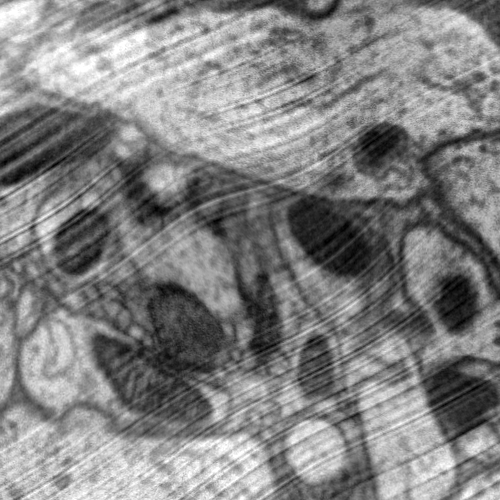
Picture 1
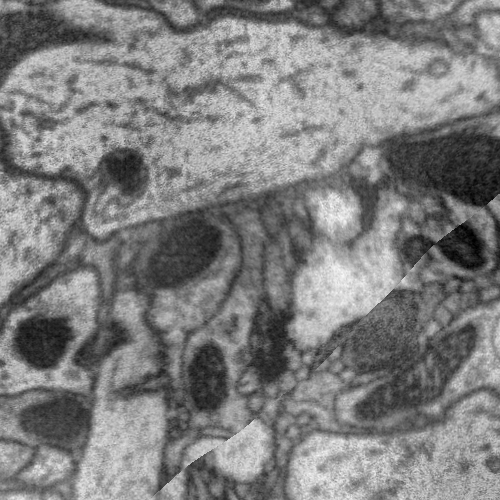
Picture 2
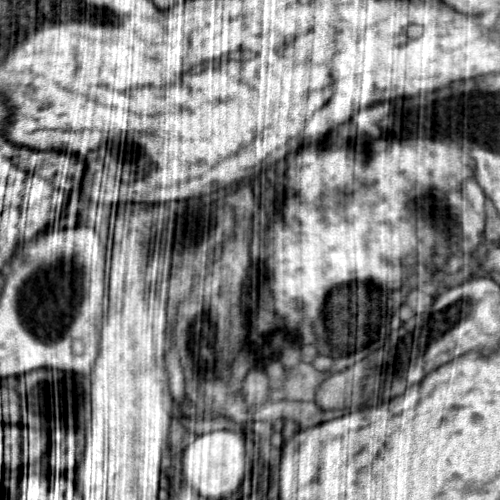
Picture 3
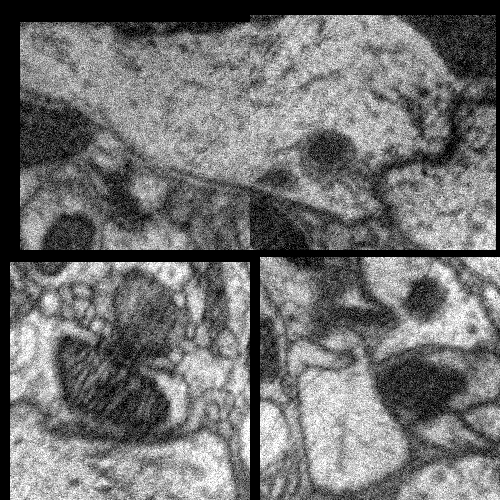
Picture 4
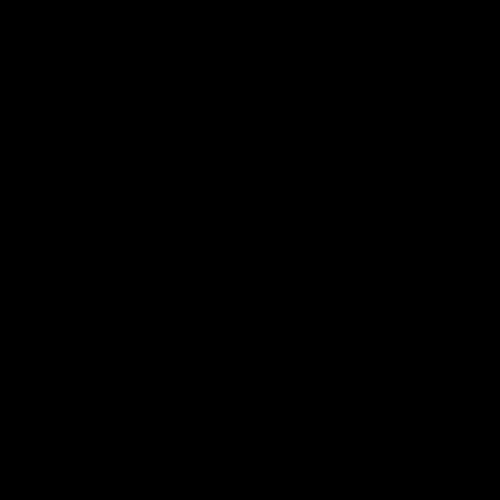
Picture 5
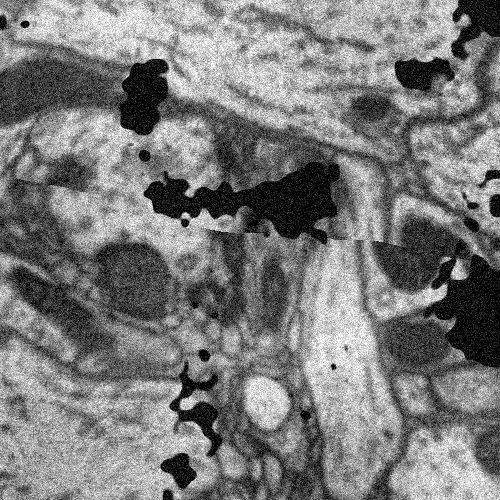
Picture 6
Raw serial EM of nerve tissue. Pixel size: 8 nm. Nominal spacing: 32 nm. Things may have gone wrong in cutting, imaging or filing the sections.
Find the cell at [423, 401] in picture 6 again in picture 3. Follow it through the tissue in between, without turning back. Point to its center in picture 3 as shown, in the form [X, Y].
[67, 448]

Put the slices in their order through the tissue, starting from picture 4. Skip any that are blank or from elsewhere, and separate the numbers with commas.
4, 1, 2, 3, 6

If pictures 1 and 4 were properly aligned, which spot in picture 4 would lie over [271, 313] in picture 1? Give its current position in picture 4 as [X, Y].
[220, 286]

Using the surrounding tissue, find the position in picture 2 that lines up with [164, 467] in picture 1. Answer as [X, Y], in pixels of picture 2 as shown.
[398, 464]

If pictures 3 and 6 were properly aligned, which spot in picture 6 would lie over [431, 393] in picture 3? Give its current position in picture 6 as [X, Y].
[45, 380]

